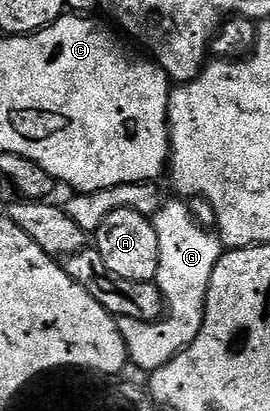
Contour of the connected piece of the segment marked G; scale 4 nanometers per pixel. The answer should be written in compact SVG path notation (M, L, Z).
M165 202L151 220L158 233L160 258L154 282L164 294L166 314L158 323L143 323L133 319L120 323L130 362L150 373L162 369L162 365L182 353L198 337L204 324L210 281L222 254L219 234L215 230L207 231L184 203Z

